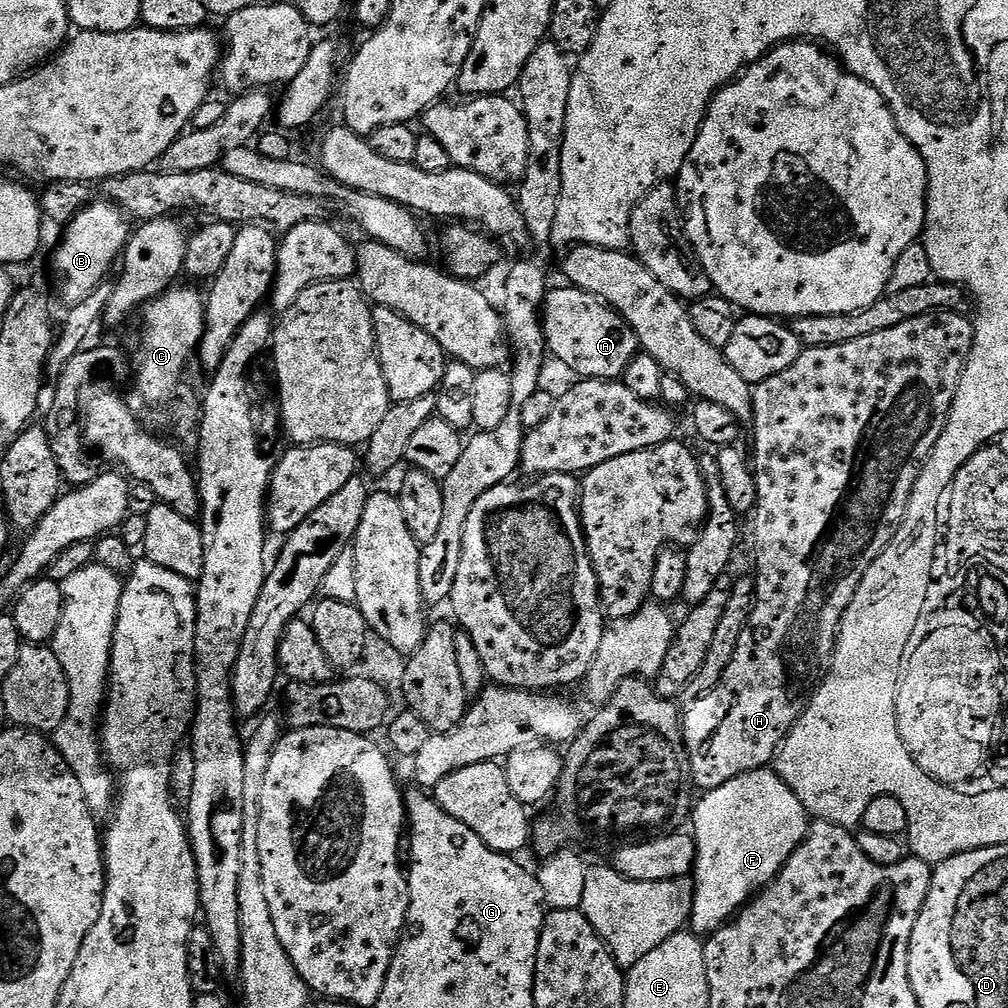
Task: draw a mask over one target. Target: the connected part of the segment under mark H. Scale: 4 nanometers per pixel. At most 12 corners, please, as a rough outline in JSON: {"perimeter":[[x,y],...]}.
{"perimeter":[[931,312],[753,387],[756,605],[691,701],[708,790],[775,761],[942,434]]}

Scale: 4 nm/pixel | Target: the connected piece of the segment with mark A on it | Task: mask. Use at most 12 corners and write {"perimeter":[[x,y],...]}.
{"perimeter":[[553,287],[547,351],[577,377],[620,380],[632,327],[581,288]]}

